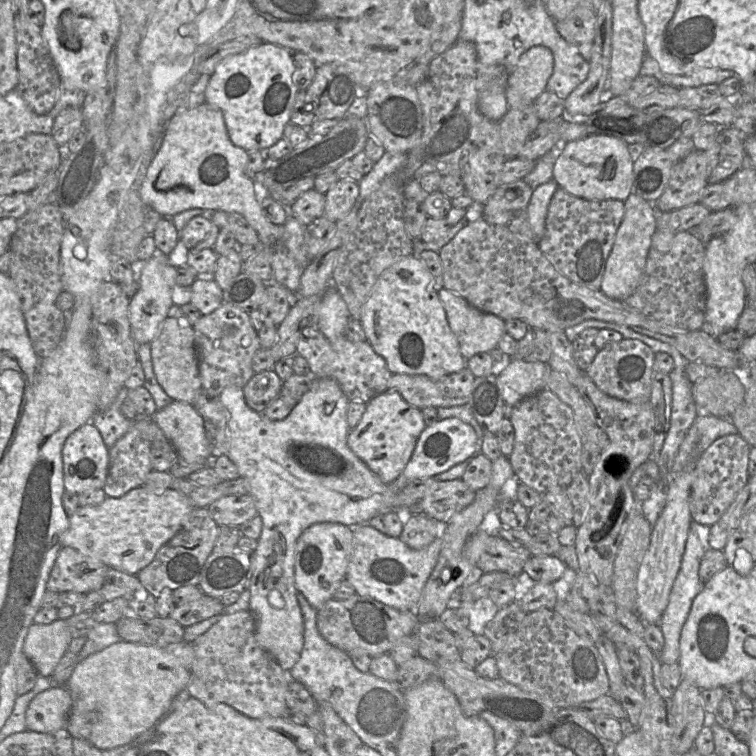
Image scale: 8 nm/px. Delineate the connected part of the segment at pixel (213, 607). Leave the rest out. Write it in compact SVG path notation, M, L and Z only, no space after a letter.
M203 595L198 600L176 605L168 617L186 628L213 616L222 615L223 609L219 599Z

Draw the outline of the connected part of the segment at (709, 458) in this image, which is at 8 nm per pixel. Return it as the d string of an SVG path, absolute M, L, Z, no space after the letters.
M737 433L716 439L693 463L690 512L699 525L711 527L730 507L749 480L748 463L751 447Z

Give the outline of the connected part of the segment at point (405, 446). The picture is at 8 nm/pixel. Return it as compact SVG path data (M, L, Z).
M386 390L366 403L365 412L358 425L350 430L347 442L383 483L390 484L402 474L425 428L420 409L406 402L397 391Z

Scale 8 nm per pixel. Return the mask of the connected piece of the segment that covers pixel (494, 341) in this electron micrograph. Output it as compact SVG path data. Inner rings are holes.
M442 288L438 297L446 312L448 324L455 334L465 359L497 347L505 333L505 321L470 305L459 294Z

